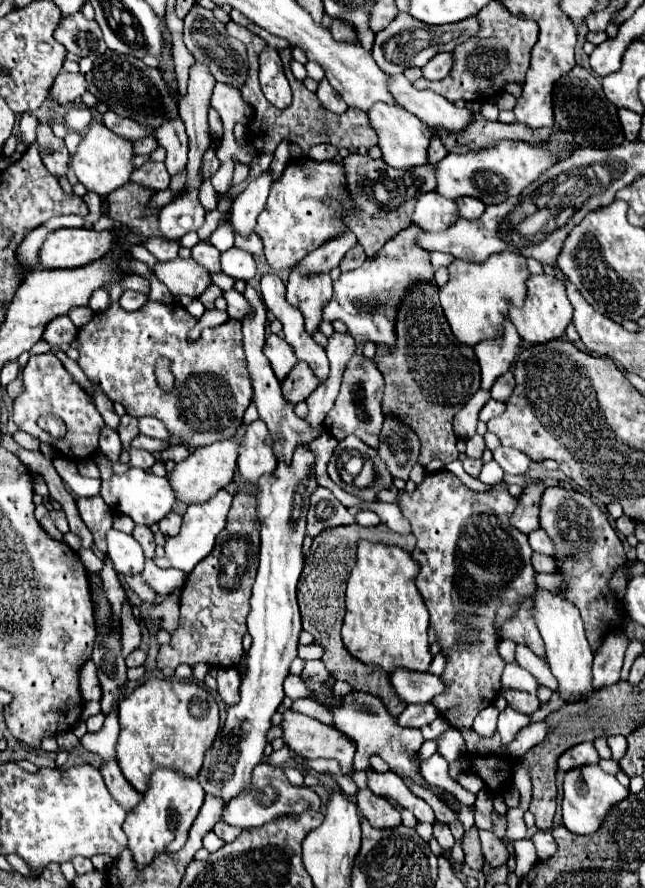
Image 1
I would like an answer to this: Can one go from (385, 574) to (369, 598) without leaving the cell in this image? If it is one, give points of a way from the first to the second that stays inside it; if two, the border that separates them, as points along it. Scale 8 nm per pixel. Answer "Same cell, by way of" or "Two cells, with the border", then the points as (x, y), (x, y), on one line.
Same cell, by way of (370, 585)

